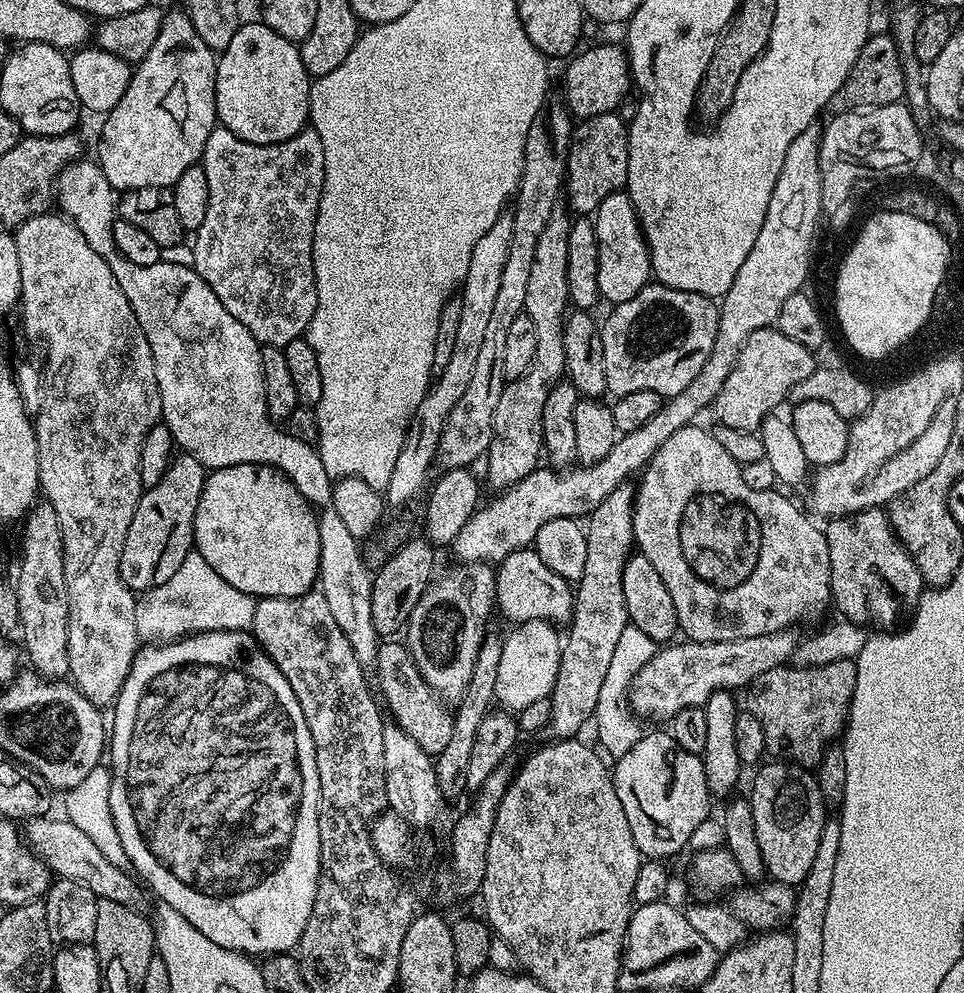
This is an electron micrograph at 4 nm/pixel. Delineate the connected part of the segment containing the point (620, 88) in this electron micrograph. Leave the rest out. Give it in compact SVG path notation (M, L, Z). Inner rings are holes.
M593 43L584 53L573 55L567 61L568 69L564 72L564 97L573 117L589 120L591 116L616 112L619 104L628 96L628 88L633 87L632 70L628 66L628 54L616 44ZM593 47L593 48L592 48ZM581 55L581 56L580 56Z

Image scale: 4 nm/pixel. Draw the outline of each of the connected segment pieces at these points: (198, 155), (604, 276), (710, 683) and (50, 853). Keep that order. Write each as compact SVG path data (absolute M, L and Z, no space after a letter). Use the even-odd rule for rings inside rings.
M172 14L165 15L162 22L162 30L158 30L158 39L154 41L154 47L150 49L150 54L146 54L146 58L142 58L140 63L135 65L130 78L130 86L126 86L126 94L122 94L122 102L118 102L118 106L114 106L114 110L107 112L103 117L104 125L100 128L100 157L98 157L98 163L102 174L106 174L106 182L110 182L110 186L117 193L123 194L129 192L132 188L171 188L173 184L178 182L178 178L182 178L183 172L190 170L190 166L201 163L204 147L206 146L206 138L210 138L210 134L218 126L216 118L217 59L217 53L213 52L199 38L198 31L192 25L189 15L181 14L177 20L172 17Z
M621 190L619 192L612 192L606 198L602 198L602 202L598 205L598 207L596 207L596 211L594 213L594 223L596 225L596 233L598 234L598 290L605 301L609 300L609 305L615 306L622 302L626 302L630 298L634 298L634 294L638 294L638 290L645 288L645 286L647 286L653 279L652 255L648 252L648 243L644 240L644 231L640 229L640 219L634 210L634 206L630 202L627 191Z
M784 629L782 631L775 632L774 634L762 634L757 637L749 637L749 638L740 638L740 639L730 639L730 640L713 640L708 641L706 643L698 643L696 641L682 640L682 643L676 644L677 642L665 645L661 647L655 655L651 656L650 659L647 660L646 666L642 668L632 679L632 686L629 688L629 701L630 707L633 713L640 717L641 719L646 720L646 718L650 718L652 720L670 720L674 714L676 714L679 710L682 709L690 709L703 707L705 701L708 700L710 694L716 691L733 691L737 690L736 688L743 689L747 687L754 678L758 677L760 674L764 674L767 670L776 669L778 667L783 667L790 659L793 654L794 649L796 649L798 643L798 636L795 636L795 631L791 629Z
M48 814L38 816L26 824L26 843L46 865L49 873L62 880L79 882L99 899L135 905L140 896L139 890L136 889L137 881L121 865L106 862L106 858L98 851L98 846L94 846L94 842L90 842L90 838L82 834L82 830L74 826L74 822L67 818L51 820L50 817Z

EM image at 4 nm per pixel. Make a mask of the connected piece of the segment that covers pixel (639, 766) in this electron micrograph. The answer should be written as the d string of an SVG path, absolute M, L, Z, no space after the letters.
M664 730L652 732L649 736L648 733L641 735L640 741L619 756L615 764L611 773L612 785L618 794L618 802L622 802L622 810L626 810L626 822L630 822L630 834L634 834L641 857L668 858L664 856L687 849L690 834L694 834L698 822L709 819L708 807L714 803L714 797L708 791L703 759L682 750L682 746L674 742L671 731Z

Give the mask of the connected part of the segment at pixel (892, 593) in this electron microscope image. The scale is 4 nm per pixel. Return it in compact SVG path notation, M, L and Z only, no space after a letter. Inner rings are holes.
M883 507L829 519L824 537L826 546L830 546L831 603L834 608L836 604L843 619L851 624L873 624L876 627L873 629L888 630L893 627L891 624L899 625L915 609L926 585L914 558L896 536Z

